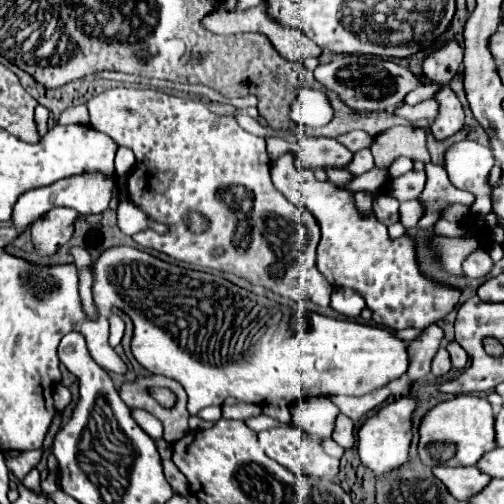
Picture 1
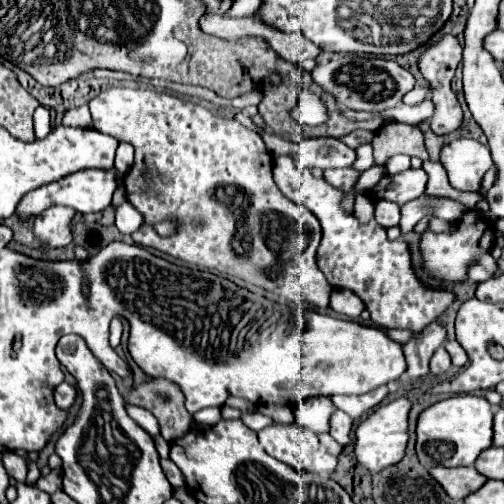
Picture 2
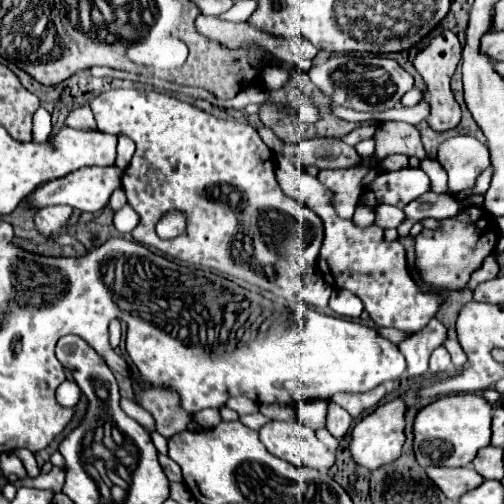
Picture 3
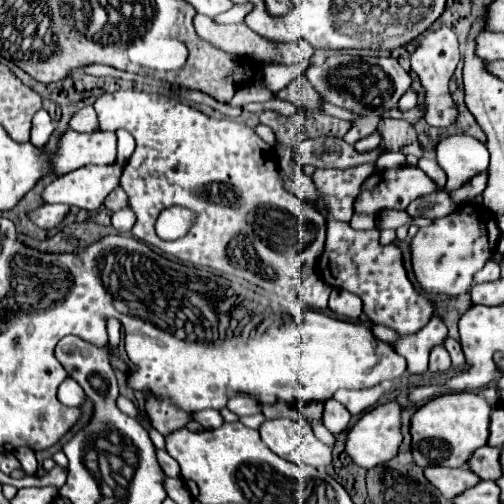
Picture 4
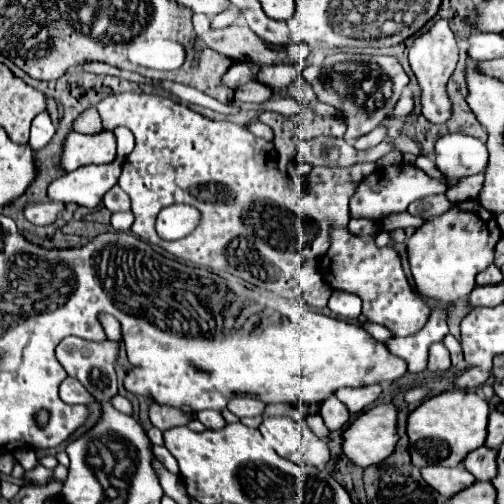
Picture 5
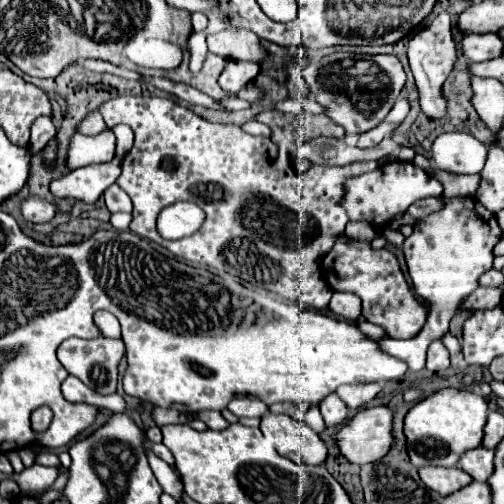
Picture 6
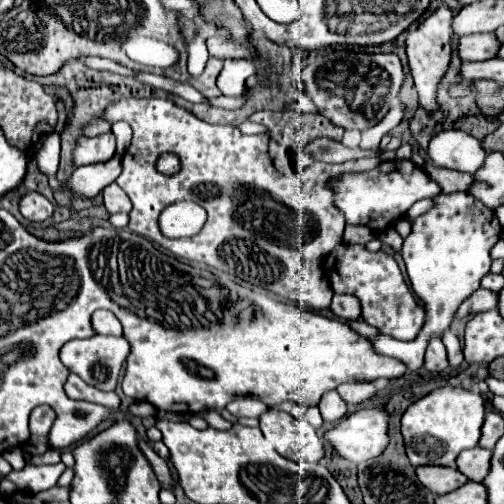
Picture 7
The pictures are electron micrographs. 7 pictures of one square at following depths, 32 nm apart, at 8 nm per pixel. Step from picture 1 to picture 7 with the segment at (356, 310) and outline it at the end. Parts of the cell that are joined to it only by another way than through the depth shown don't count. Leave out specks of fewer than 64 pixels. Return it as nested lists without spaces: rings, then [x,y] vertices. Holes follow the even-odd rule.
[[[334,296],[330,310],[342,320],[358,320],[360,318],[360,302],[354,296]]]

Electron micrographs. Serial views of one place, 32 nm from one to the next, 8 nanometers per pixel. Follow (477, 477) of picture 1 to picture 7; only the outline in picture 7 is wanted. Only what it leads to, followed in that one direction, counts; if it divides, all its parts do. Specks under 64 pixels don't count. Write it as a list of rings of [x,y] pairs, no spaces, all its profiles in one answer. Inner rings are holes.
[[[420,466],[416,468],[416,476],[428,490],[436,494],[448,494],[468,482],[464,474],[448,466]]]

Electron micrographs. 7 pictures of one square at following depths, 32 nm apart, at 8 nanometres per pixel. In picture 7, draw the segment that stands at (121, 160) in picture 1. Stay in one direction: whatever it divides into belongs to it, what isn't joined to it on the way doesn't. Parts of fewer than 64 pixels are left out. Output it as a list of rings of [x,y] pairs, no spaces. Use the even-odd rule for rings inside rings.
[[[120,120],[120,122],[114,122],[114,124],[112,124],[112,132],[114,132],[116,140],[118,140],[118,150],[116,150],[116,154],[122,156],[124,150],[128,148],[128,144],[130,144],[132,128],[130,128],[128,122],[122,122],[122,120]]]

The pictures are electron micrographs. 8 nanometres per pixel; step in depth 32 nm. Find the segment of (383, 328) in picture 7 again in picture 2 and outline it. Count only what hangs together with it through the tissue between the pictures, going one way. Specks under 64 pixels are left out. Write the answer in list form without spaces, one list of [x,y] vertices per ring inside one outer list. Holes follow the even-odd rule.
[[[278,156],[274,160],[274,180],[284,196],[308,208],[320,220],[322,242],[318,248],[318,268],[330,286],[348,288],[360,296],[376,326],[420,332],[448,308],[452,294],[424,288],[412,270],[406,242],[390,242],[386,230],[376,222],[360,224],[352,214],[344,214],[340,208],[342,192],[314,178],[310,170],[298,170],[292,164],[292,156]]]

